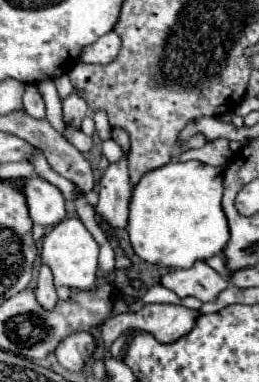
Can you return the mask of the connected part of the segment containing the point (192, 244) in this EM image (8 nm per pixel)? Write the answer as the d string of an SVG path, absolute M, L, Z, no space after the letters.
M169 162L151 170L135 186L129 206L129 240L139 258L169 268L191 268L197 260L219 256L229 242L221 206L223 170L201 162Z

